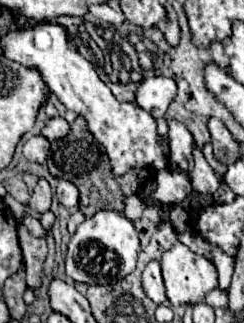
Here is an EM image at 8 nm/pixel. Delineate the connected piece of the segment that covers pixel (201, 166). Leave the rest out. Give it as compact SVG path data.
M193 142L193 160L195 160L195 166L193 166L193 172L191 172L193 190L201 192L201 194L213 194L221 184L221 174L217 174L207 164L203 152L197 148L195 142Z

